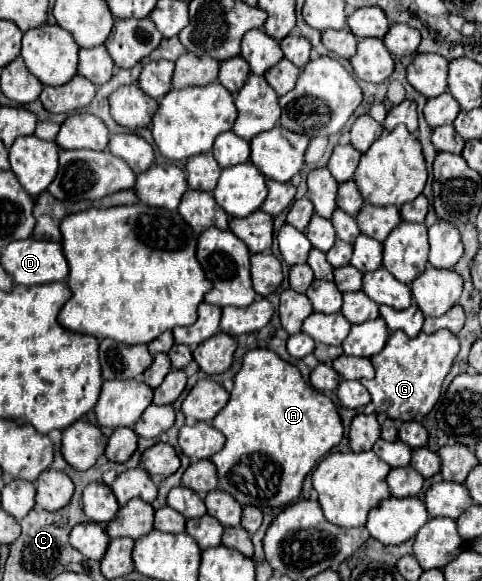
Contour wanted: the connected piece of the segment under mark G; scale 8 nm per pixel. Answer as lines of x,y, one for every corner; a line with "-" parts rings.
438,330
434,334
420,332
416,338
404,336
404,332
392,332
384,350
372,356
376,378
364,378
360,382
368,388
378,414
382,412
392,420
408,422
416,416
426,416
434,408
458,350
458,338
448,330

